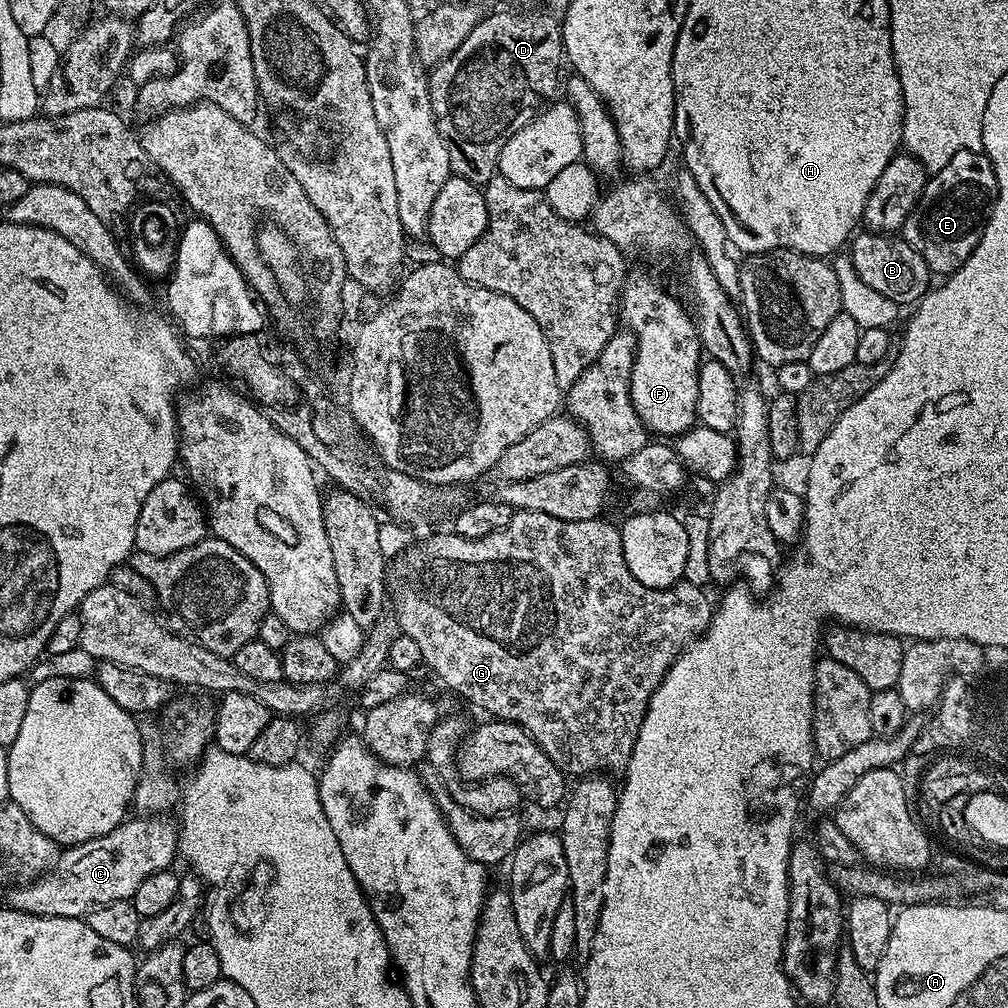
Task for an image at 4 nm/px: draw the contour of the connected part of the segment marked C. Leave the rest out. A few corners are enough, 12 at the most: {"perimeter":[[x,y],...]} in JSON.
{"perimeter":[[164,814],[65,847],[7,907],[84,918],[178,860]]}

